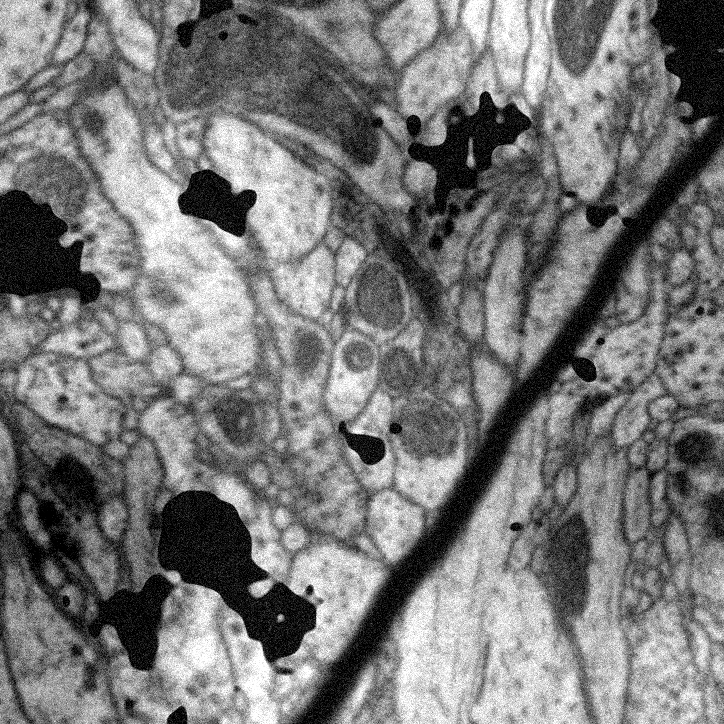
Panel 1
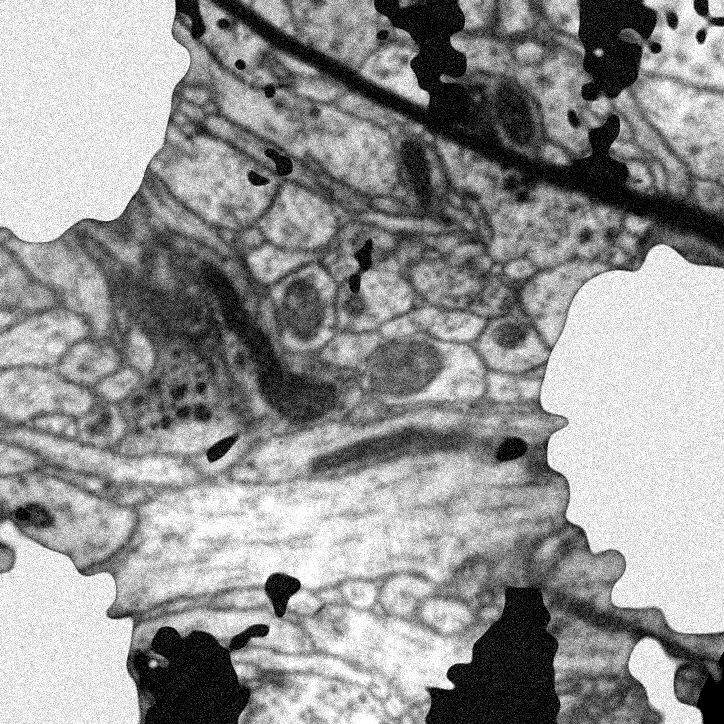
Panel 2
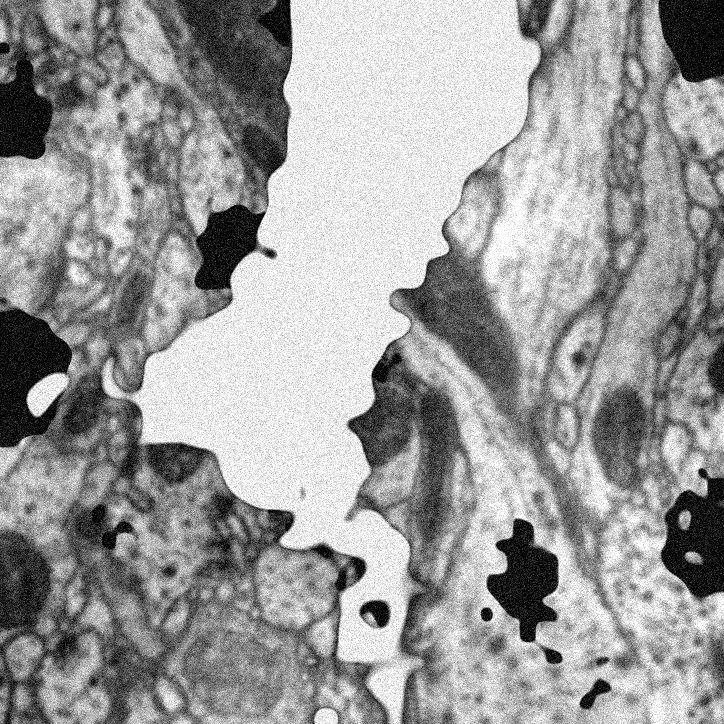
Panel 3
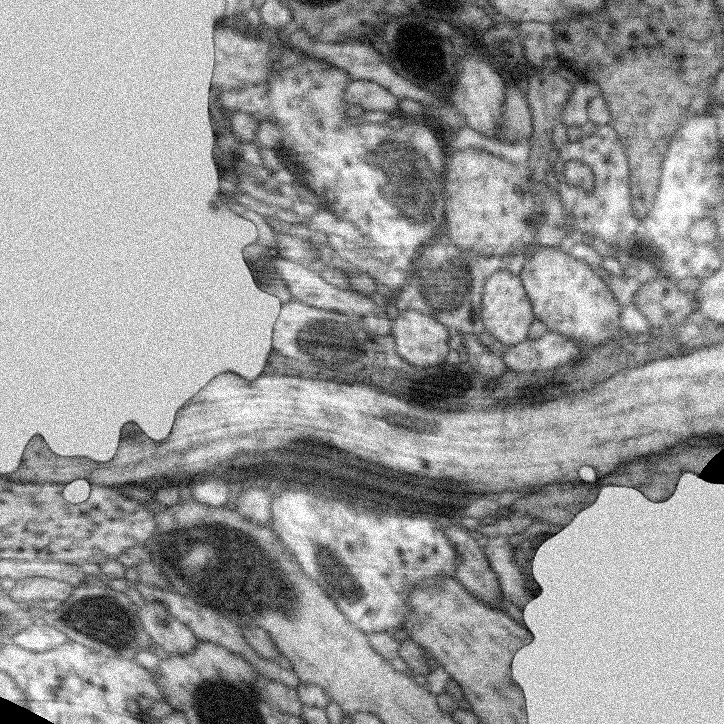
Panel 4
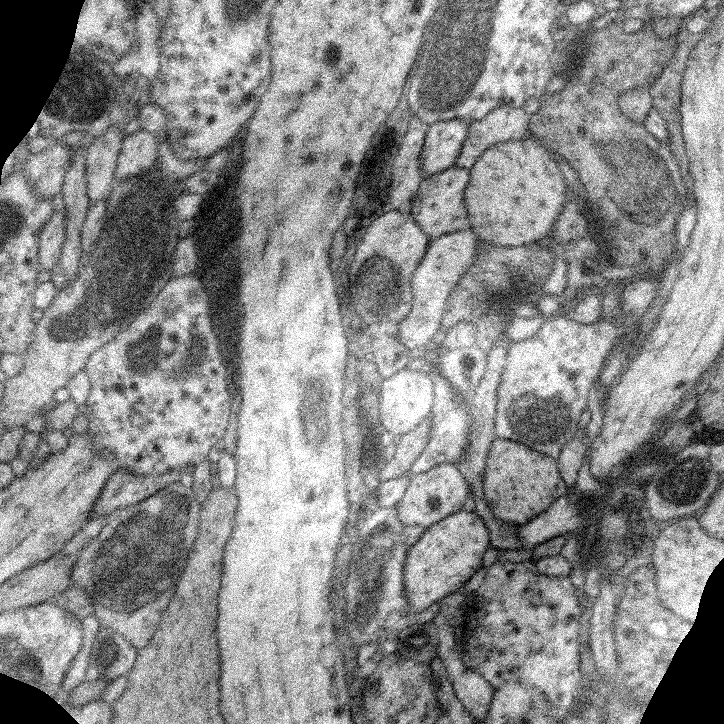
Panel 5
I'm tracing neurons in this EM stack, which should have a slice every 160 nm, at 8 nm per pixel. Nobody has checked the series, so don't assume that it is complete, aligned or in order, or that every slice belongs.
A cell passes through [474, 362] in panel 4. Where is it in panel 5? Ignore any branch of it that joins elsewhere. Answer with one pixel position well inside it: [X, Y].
[404, 457]

